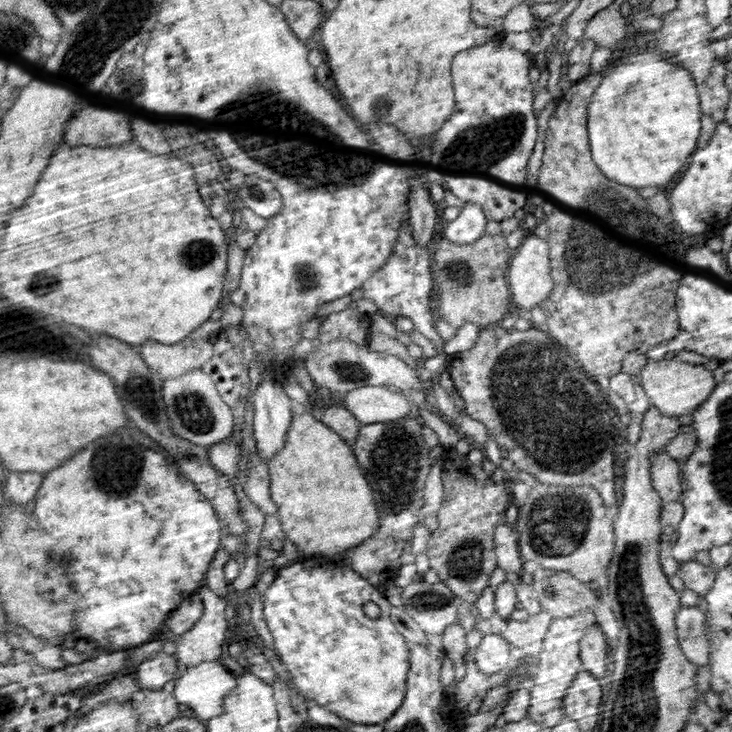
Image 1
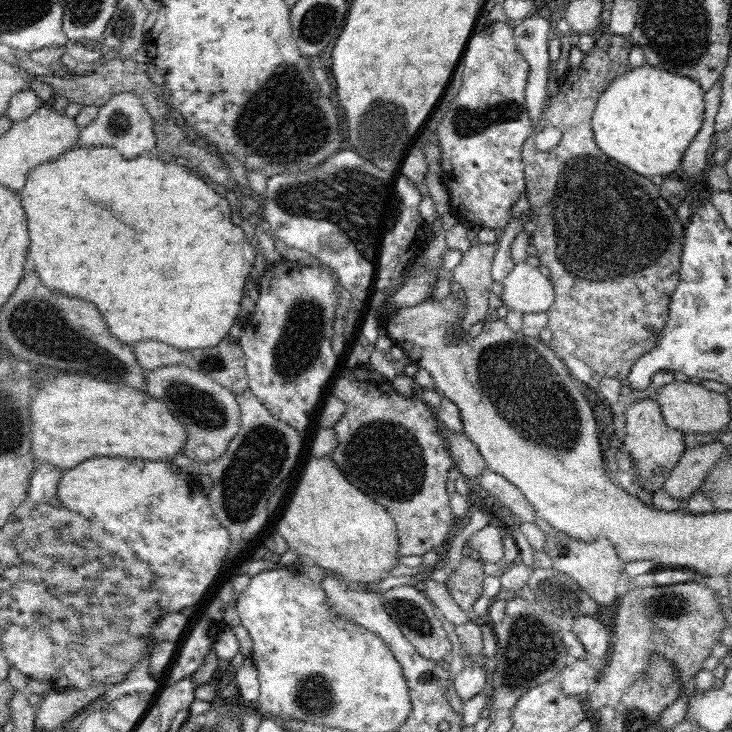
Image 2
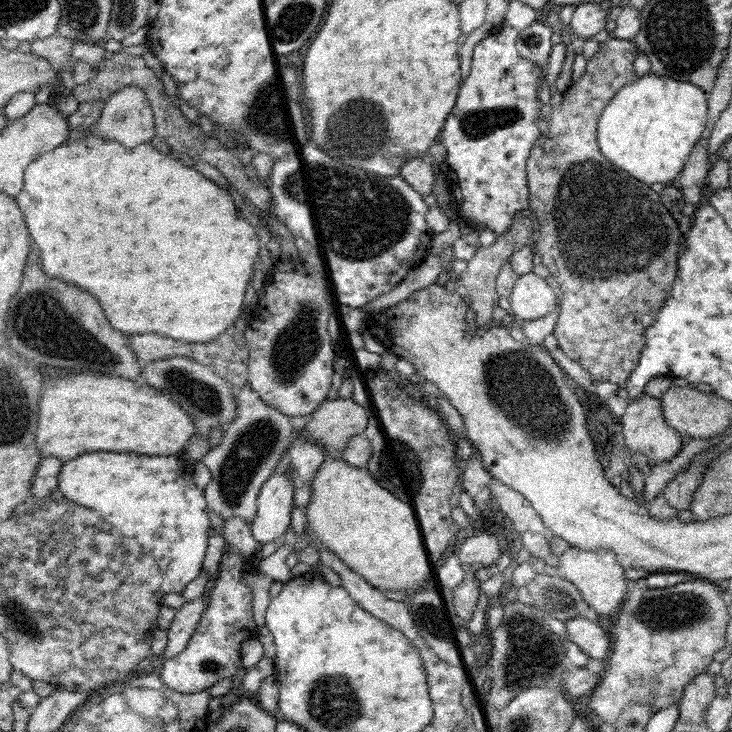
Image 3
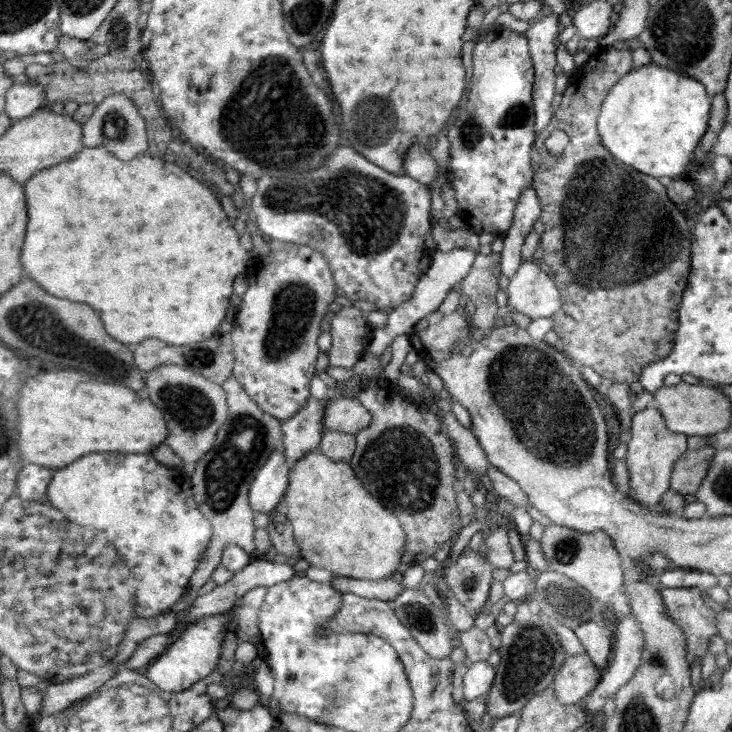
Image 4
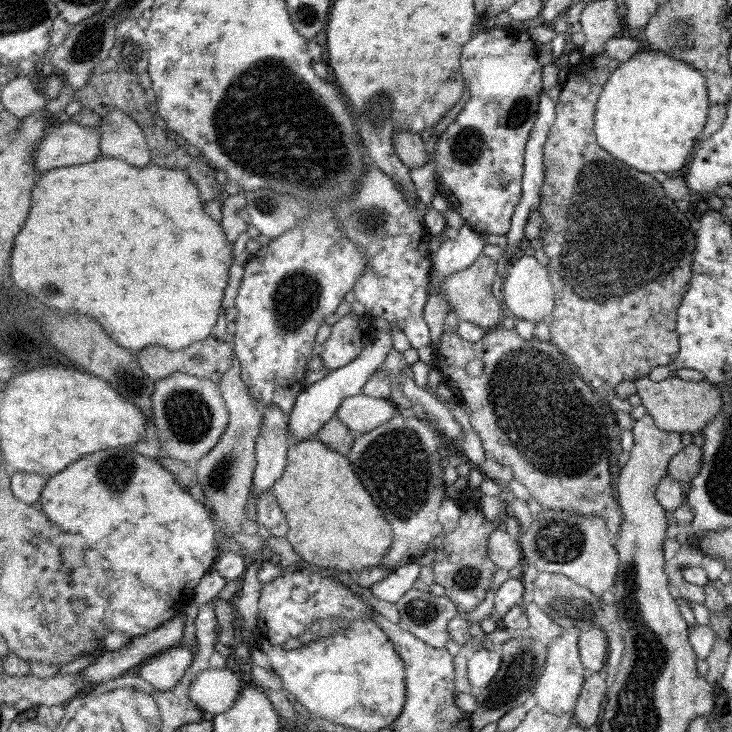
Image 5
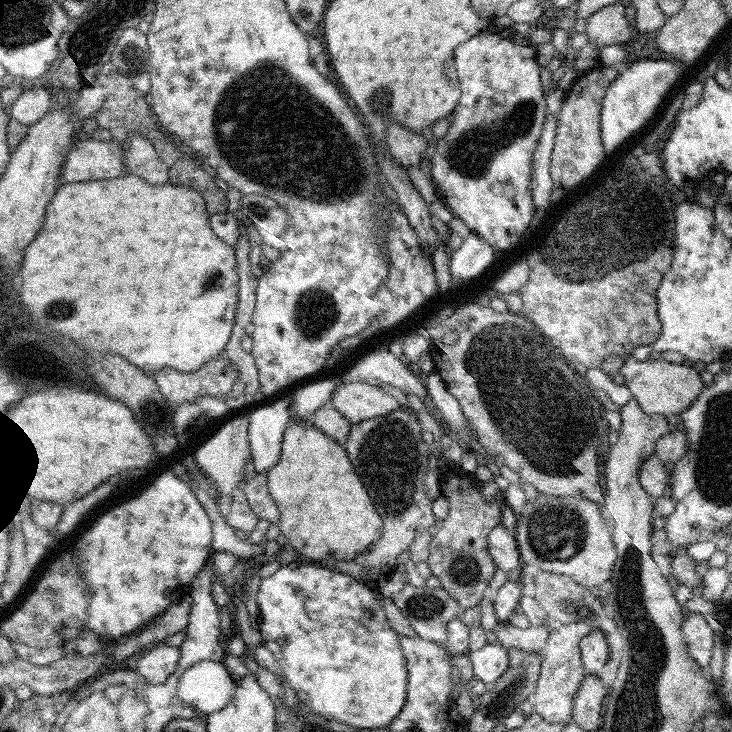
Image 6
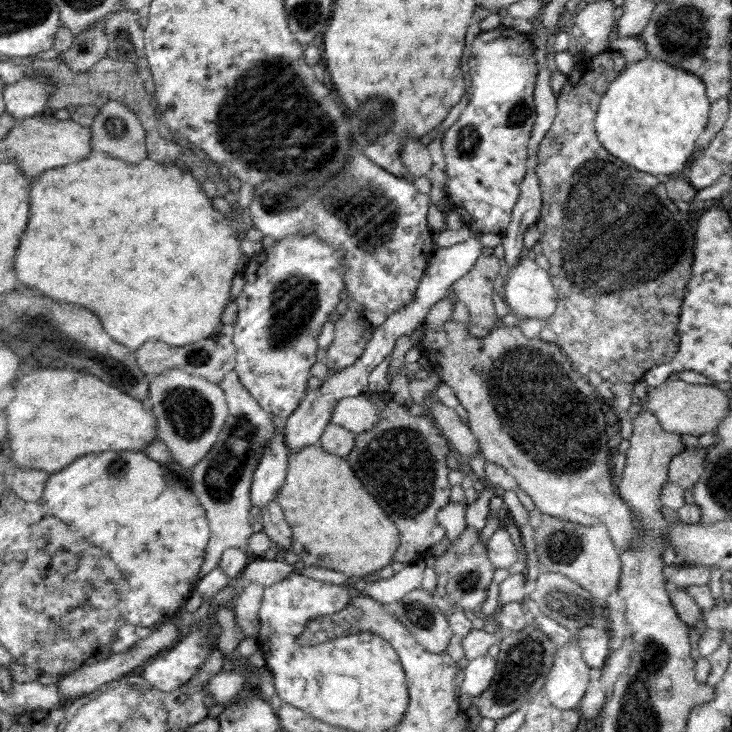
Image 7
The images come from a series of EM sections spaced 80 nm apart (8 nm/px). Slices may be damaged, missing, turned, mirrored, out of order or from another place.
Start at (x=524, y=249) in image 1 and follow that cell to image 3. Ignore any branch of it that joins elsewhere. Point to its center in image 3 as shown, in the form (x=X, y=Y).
(x=531, y=299)

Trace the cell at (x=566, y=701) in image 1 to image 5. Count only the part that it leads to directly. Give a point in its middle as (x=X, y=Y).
(x=592, y=695)

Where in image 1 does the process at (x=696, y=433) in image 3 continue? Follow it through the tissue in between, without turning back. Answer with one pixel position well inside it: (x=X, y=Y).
(x=677, y=389)

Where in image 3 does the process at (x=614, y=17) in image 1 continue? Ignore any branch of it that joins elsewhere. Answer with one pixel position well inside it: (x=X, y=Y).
(x=590, y=19)

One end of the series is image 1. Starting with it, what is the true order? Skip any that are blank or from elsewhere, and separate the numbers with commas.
1, 6, 5, 7, 4, 2, 3

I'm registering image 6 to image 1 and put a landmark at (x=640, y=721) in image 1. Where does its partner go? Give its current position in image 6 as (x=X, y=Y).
(x=642, y=725)

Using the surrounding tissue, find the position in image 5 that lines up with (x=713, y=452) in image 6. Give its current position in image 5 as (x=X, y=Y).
(x=724, y=464)

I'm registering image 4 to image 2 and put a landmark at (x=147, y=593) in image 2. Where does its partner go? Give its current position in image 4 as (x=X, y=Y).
(x=135, y=587)

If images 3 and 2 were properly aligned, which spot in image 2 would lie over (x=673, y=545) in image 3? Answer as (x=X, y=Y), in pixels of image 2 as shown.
(x=674, y=542)

